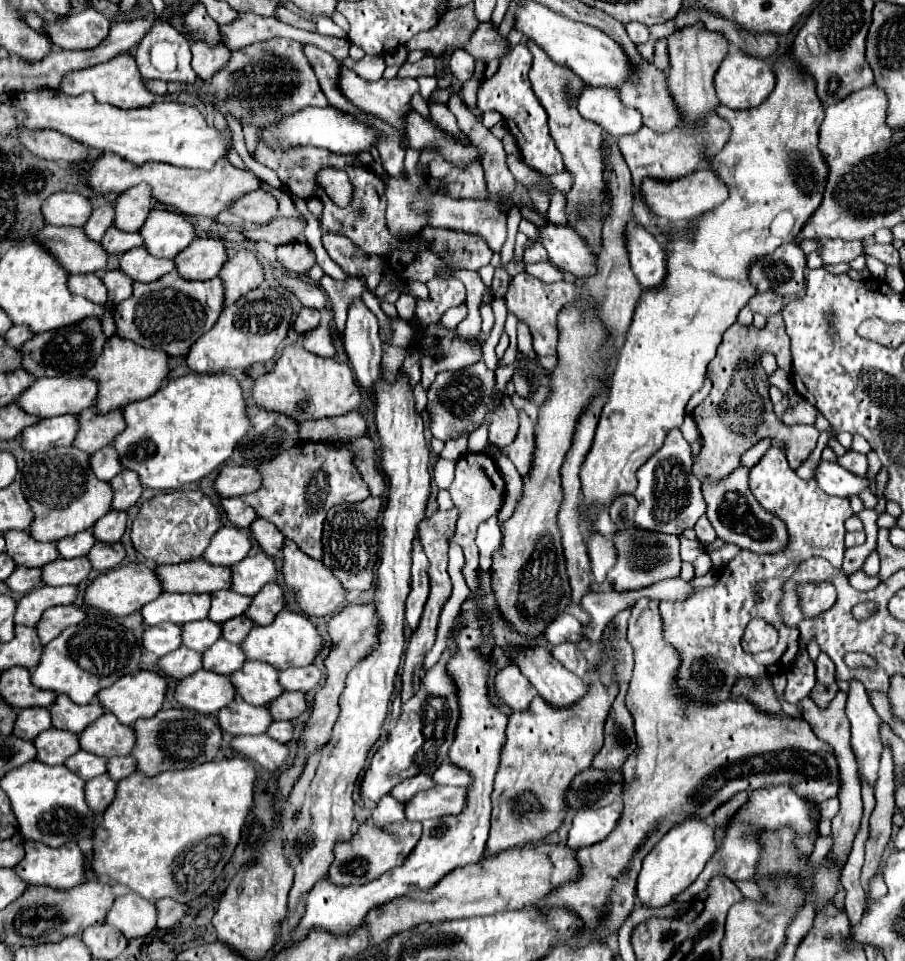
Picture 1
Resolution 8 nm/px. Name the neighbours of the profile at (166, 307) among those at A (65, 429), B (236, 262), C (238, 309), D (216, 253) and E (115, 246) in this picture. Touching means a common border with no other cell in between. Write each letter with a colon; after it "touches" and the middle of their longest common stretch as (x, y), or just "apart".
A: apart
B: touches (223, 290)
C: touches (204, 333)
D: touches (193, 280)
E: apart

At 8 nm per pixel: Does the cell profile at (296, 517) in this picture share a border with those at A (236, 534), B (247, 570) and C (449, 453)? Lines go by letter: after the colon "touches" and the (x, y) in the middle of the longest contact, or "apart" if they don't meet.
A: apart
B: apart
C: apart

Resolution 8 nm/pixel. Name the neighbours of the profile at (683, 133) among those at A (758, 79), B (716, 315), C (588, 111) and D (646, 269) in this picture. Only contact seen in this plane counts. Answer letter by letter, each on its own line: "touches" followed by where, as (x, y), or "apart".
A: touches (715, 74)
B: touches (730, 130)
C: touches (630, 134)
D: touches (641, 225)

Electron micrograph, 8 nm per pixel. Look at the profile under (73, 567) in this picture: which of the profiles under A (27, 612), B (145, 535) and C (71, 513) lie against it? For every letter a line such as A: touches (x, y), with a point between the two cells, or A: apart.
A: touches (59, 585)
B: apart
C: apart

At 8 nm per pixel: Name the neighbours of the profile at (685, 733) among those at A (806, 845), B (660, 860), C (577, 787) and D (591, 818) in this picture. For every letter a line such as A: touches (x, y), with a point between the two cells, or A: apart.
A: touches (781, 784)
B: touches (657, 843)
C: touches (625, 782)
D: touches (611, 830)

